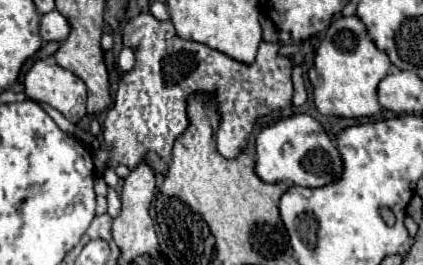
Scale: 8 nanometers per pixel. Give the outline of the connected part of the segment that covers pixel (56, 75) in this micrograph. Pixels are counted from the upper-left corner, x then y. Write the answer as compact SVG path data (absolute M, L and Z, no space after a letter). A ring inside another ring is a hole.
M35 61L31 71L25 75L25 95L61 111L71 123L85 117L87 87L77 75L59 65Z

